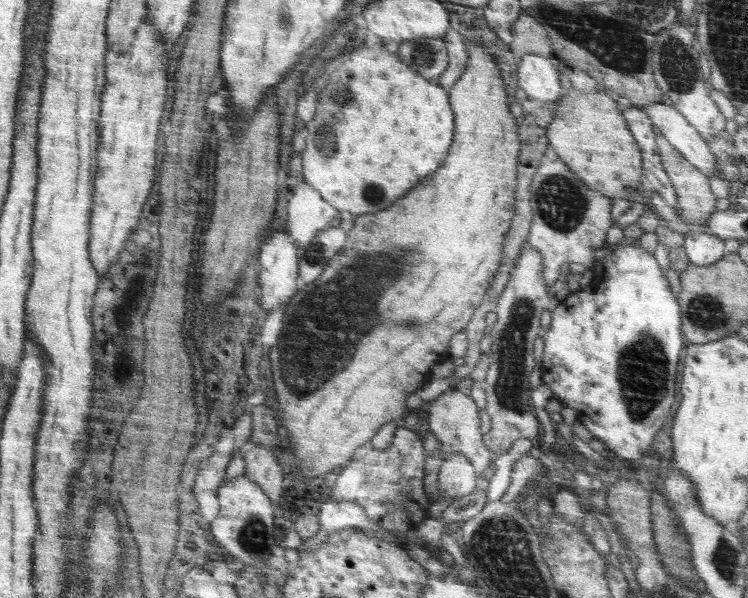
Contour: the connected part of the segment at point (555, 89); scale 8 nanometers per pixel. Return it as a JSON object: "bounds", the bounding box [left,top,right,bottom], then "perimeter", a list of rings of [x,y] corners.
{"bounds":[517,54,565,102],"perimeter":[[[529,54],[518,60],[517,86],[522,88],[530,98],[548,102],[558,100],[565,94],[559,79],[559,71],[538,54]]]}

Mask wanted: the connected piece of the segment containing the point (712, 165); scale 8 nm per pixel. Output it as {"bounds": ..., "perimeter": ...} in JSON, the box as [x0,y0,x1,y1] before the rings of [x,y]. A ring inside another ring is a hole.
{"bounds":[640,101,719,177],"perimeter":[[[668,101],[655,102],[640,109],[644,110],[653,124],[658,126],[660,134],[665,136],[690,164],[696,165],[707,177],[719,172],[717,157],[714,156],[709,143]]]}

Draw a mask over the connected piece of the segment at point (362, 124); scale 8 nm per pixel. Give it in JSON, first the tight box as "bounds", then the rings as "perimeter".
{"bounds":[302,44,454,217],"perimeter":[[[365,44],[357,47],[352,52],[342,52],[334,62],[338,64],[338,68],[334,66],[331,69],[328,77],[320,78],[316,84],[319,86],[318,90],[306,94],[305,101],[317,101],[316,110],[312,120],[306,123],[306,149],[302,156],[303,164],[303,180],[309,184],[314,190],[317,190],[321,197],[334,206],[336,210],[350,212],[355,217],[358,214],[374,214],[374,212],[382,212],[382,208],[388,208],[394,200],[402,198],[410,188],[414,188],[424,176],[430,176],[434,170],[440,168],[442,164],[442,158],[446,158],[448,154],[448,148],[452,144],[452,132],[454,132],[454,114],[450,110],[450,104],[448,104],[448,94],[444,88],[440,88],[438,84],[430,82],[430,80],[424,80],[422,76],[418,76],[414,70],[410,70],[406,66],[405,62],[402,62],[402,58],[397,54],[390,54],[386,47],[376,48],[368,47]]]}

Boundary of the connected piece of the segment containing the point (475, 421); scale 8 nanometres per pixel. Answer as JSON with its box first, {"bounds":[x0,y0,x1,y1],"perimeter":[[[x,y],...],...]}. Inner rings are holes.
{"bounds":[422,389,492,476],"perimeter":[[[456,389],[448,390],[439,398],[430,402],[422,412],[429,419],[429,431],[436,436],[440,443],[440,449],[436,450],[441,454],[441,458],[446,459],[456,452],[462,452],[462,456],[468,456],[473,467],[477,471],[477,476],[487,476],[486,470],[491,466],[492,454],[486,444],[482,444],[482,434],[480,434],[480,416],[478,416],[478,405],[470,396],[458,392]]]}

